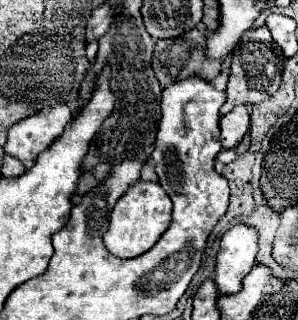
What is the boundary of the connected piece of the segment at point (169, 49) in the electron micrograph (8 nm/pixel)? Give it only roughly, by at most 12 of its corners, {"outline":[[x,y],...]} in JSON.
{"outline":[[203,25],[157,41],[151,65],[163,89],[211,81],[221,63],[205,57]]}

